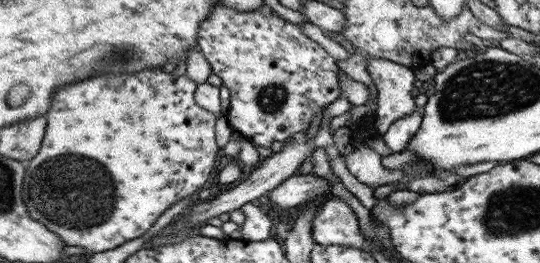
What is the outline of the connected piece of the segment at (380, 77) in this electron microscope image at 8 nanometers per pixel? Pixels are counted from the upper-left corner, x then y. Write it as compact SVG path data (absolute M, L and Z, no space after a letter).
M372 56L366 60L366 68L374 87L376 87L377 98L377 108L369 118L369 128L374 128L374 133L378 135L384 134L384 131L398 118L404 118L416 110L414 97L410 95L410 90L414 88L414 70L390 62L390 60L372 58Z

